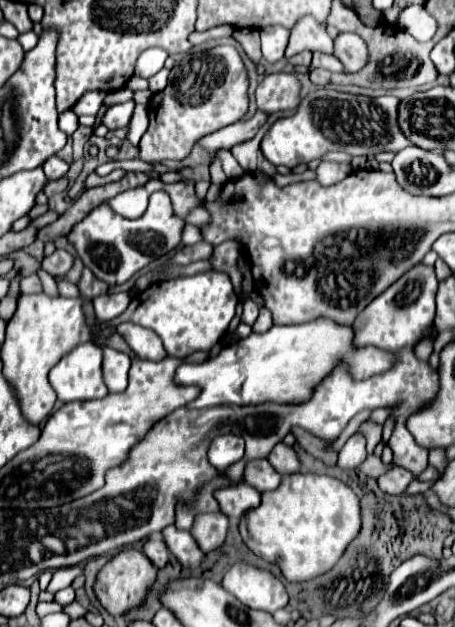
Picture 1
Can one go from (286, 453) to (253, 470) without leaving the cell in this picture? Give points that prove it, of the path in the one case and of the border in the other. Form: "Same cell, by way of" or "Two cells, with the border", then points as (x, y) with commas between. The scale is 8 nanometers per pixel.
Two cells, with the border (266, 459), (271, 463), (271, 466), (273, 466), (273, 468), (275, 468), (275, 470), (279, 472), (279, 474), (282, 474), (282, 477)

